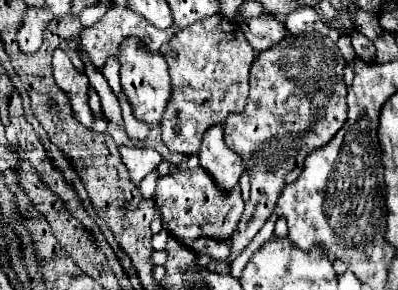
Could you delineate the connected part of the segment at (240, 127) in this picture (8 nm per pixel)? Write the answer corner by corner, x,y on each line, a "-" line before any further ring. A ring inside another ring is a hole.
285,36
279,44
261,52
259,58
255,60
249,76
251,90
249,90
247,106
243,112
229,116
229,120
225,122
225,144
243,158
243,164
251,176
251,196
249,202
245,202
245,212
241,216
241,222
237,224
237,230
231,236
231,254
227,258
229,264
243,252
243,248
253,240
253,236
261,230
265,220
271,216
277,198
281,196
283,190
283,178
295,168
295,166
285,166
285,162
291,158
297,164
303,162
303,158
309,152
325,146
345,124
347,86
343,82
343,68
345,68
345,60
341,52
327,38
309,40
305,36

